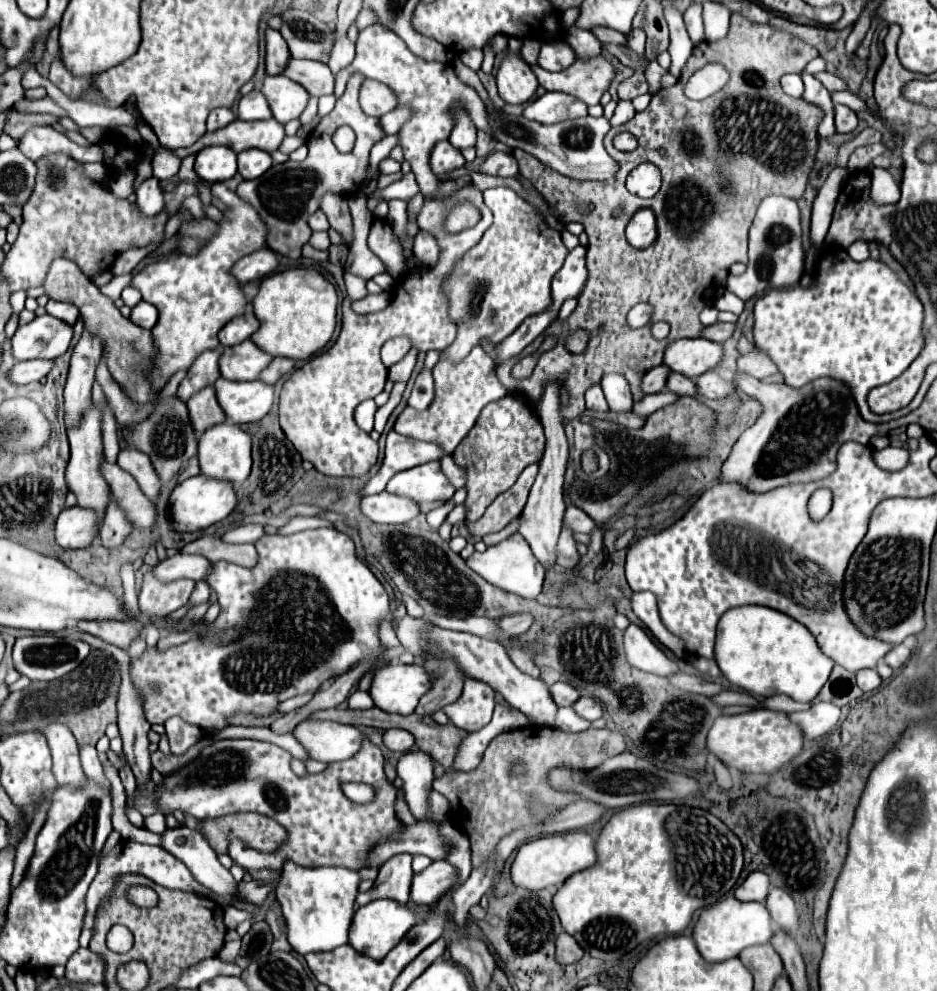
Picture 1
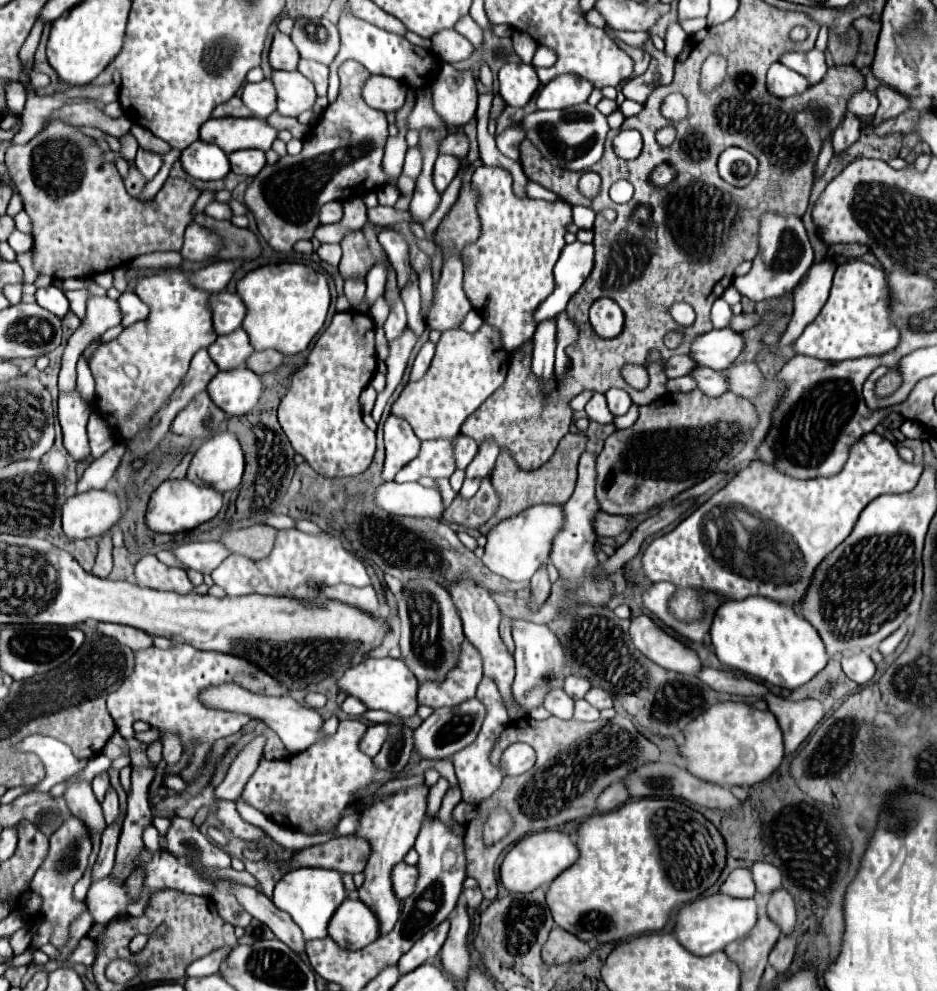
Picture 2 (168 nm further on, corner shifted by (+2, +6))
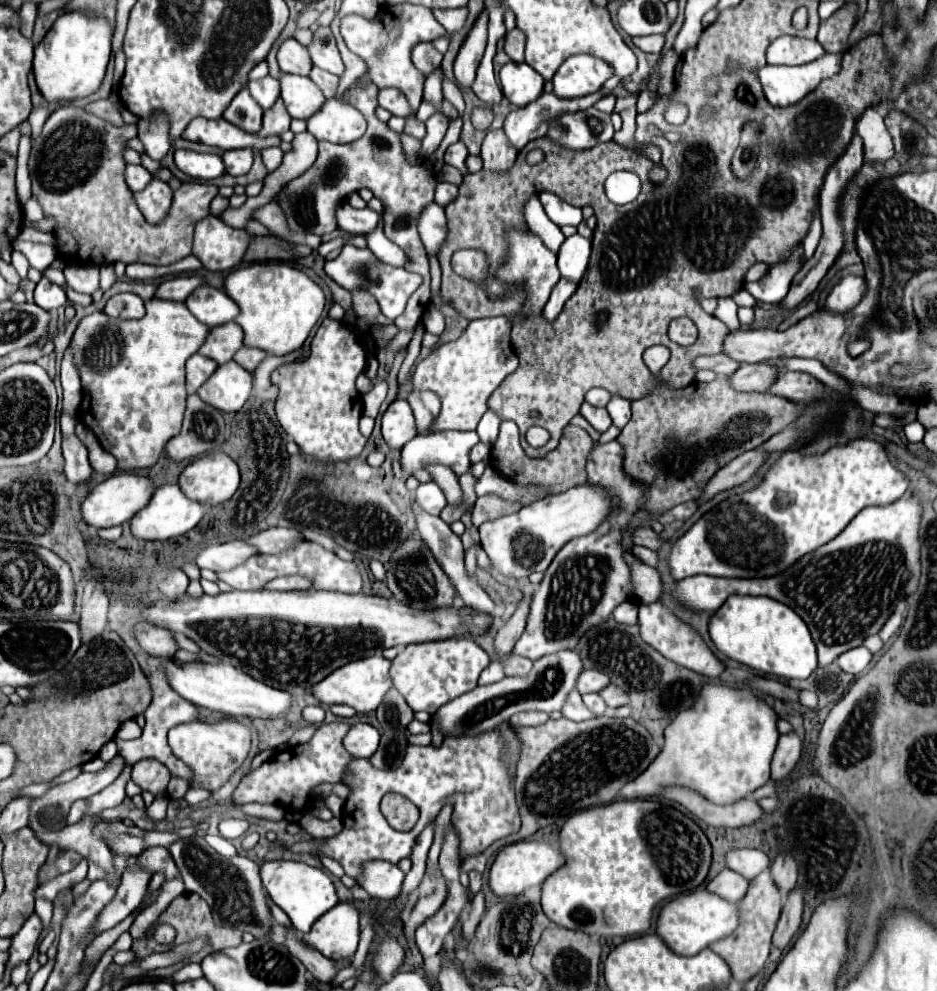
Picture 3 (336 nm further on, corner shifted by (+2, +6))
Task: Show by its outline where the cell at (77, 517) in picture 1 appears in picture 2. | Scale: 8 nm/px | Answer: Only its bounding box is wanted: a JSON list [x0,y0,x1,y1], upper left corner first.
[61,490,123,538]

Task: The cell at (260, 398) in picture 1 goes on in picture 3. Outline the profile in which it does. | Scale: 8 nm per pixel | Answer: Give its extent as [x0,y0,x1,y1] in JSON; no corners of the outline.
[197,362,251,412]

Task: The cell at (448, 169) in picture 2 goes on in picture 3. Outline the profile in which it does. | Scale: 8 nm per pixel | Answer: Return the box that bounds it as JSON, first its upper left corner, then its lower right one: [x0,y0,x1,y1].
[435,182,459,208]

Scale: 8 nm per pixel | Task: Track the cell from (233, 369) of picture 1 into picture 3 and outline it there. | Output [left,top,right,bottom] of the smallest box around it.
[199,322,243,364]

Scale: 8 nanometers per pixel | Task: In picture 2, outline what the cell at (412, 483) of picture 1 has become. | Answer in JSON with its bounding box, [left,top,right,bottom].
[395,440,455,482]

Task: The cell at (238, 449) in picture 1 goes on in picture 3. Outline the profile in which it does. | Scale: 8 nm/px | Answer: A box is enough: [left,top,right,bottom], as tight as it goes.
[179,452,239,506]

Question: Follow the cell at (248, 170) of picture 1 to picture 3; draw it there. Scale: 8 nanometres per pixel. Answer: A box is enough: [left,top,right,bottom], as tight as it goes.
[223,148,253,176]

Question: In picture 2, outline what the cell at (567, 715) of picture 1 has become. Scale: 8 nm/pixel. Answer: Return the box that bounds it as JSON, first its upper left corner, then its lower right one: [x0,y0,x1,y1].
[573,700,599,722]

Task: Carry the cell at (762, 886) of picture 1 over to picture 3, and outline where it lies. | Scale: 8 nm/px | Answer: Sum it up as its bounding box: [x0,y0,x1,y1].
[707,870,749,902]

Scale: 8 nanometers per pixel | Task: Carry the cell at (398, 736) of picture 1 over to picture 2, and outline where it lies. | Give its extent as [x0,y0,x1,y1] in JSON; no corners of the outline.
[361,724,389,756]

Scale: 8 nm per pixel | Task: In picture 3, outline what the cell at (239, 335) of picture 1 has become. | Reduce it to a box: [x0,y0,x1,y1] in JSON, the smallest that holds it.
[185,284,239,328]

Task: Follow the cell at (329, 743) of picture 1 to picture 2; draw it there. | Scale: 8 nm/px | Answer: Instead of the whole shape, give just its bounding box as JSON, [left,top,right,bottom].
[201,684,329,752]

